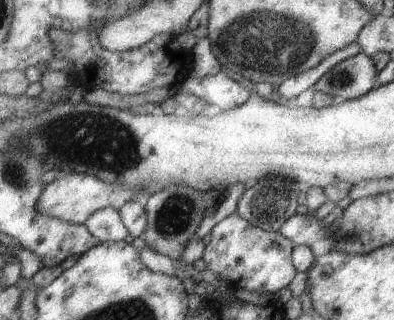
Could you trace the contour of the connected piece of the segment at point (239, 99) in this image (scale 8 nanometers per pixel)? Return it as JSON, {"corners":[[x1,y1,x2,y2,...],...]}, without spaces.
{"corners":[[222,69,217,75,201,78,188,76,179,83,179,90,188,91,209,104,215,104,221,110,241,107,253,94,241,83,234,81]]}

